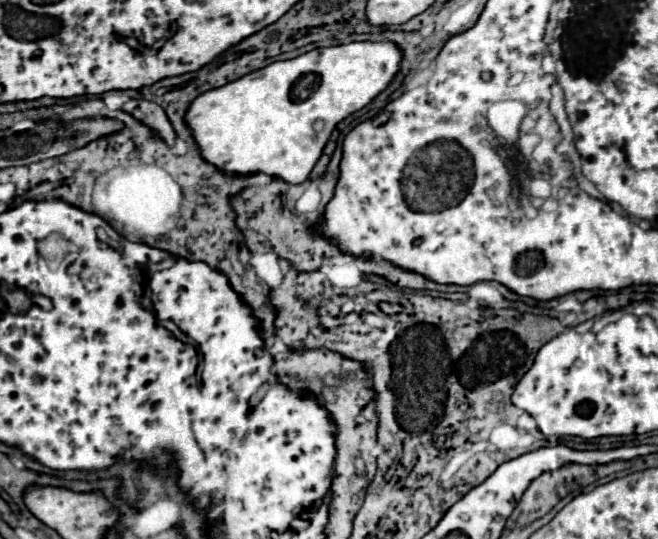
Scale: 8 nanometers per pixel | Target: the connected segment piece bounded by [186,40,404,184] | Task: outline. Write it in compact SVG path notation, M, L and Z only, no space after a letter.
M350 42L332 48L316 48L284 62L272 62L266 68L250 72L222 88L200 94L186 112L186 124L192 128L202 148L202 158L222 172L230 174L268 174L290 184L304 182L338 122L368 106L398 74L404 58L396 42Z

